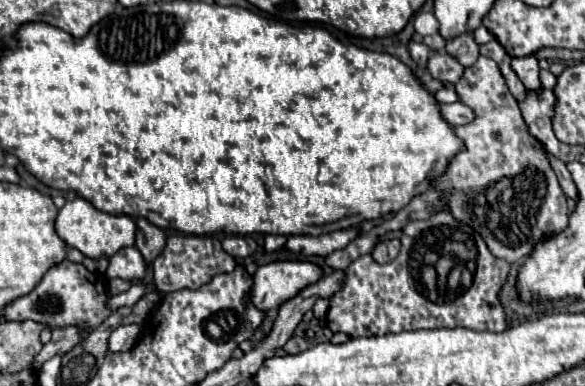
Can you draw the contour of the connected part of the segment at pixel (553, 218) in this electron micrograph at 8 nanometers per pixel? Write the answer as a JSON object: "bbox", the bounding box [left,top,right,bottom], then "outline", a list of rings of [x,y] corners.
{"bbox":[432,57,566,263],"outline":[[[480,57],[476,65],[464,71],[454,91],[474,111],[474,121],[454,127],[466,149],[448,161],[442,177],[432,181],[432,189],[444,193],[444,211],[478,231],[490,253],[508,263],[522,263],[538,241],[566,229],[566,195],[550,167],[544,145],[530,137],[518,101],[508,91],[494,59]]]}

